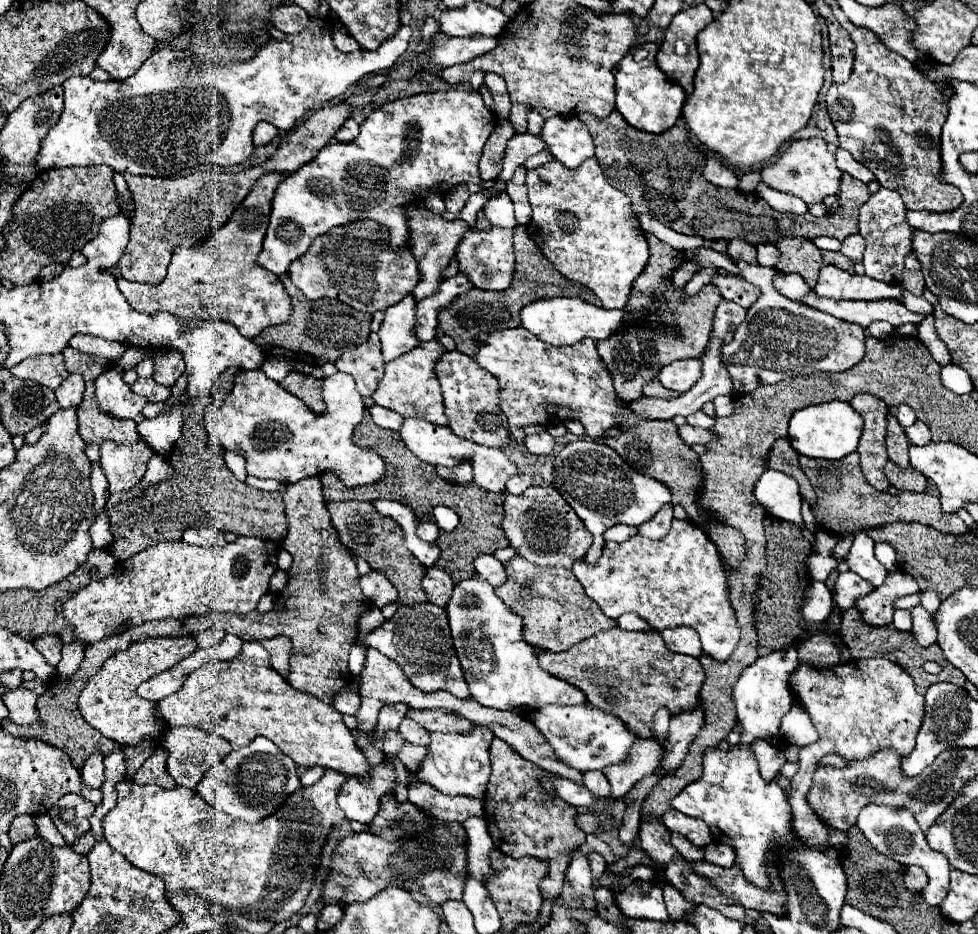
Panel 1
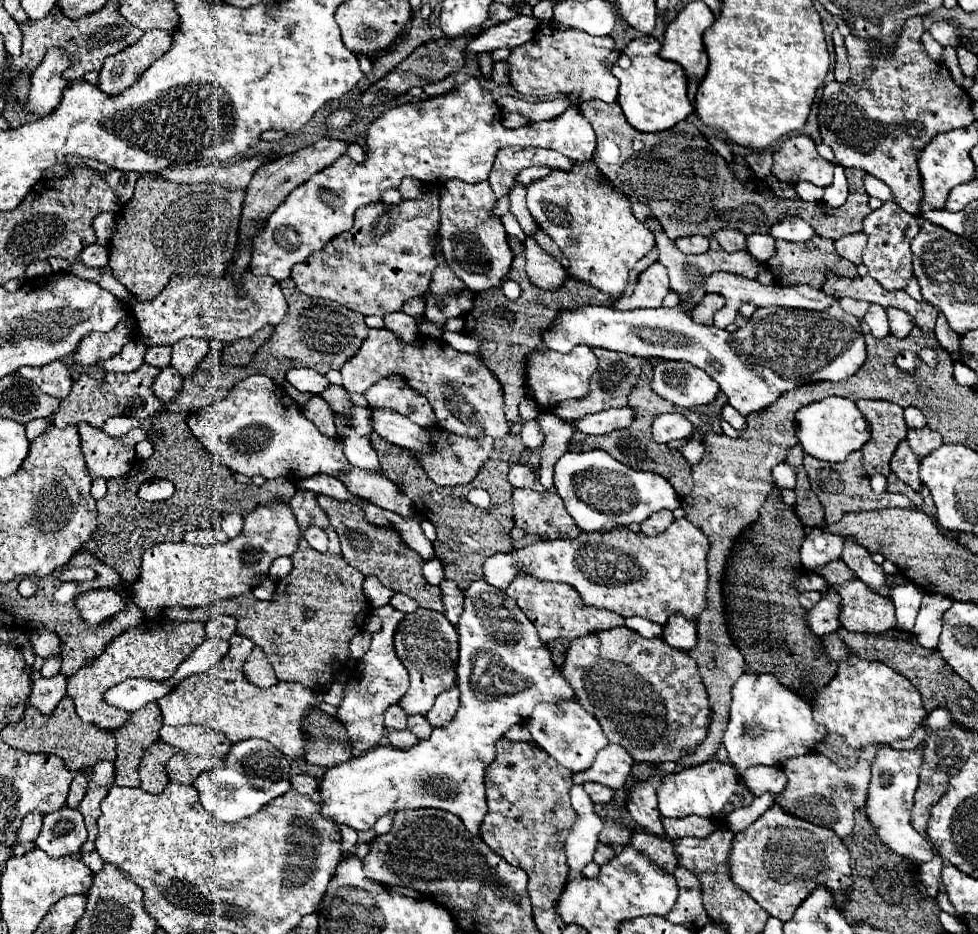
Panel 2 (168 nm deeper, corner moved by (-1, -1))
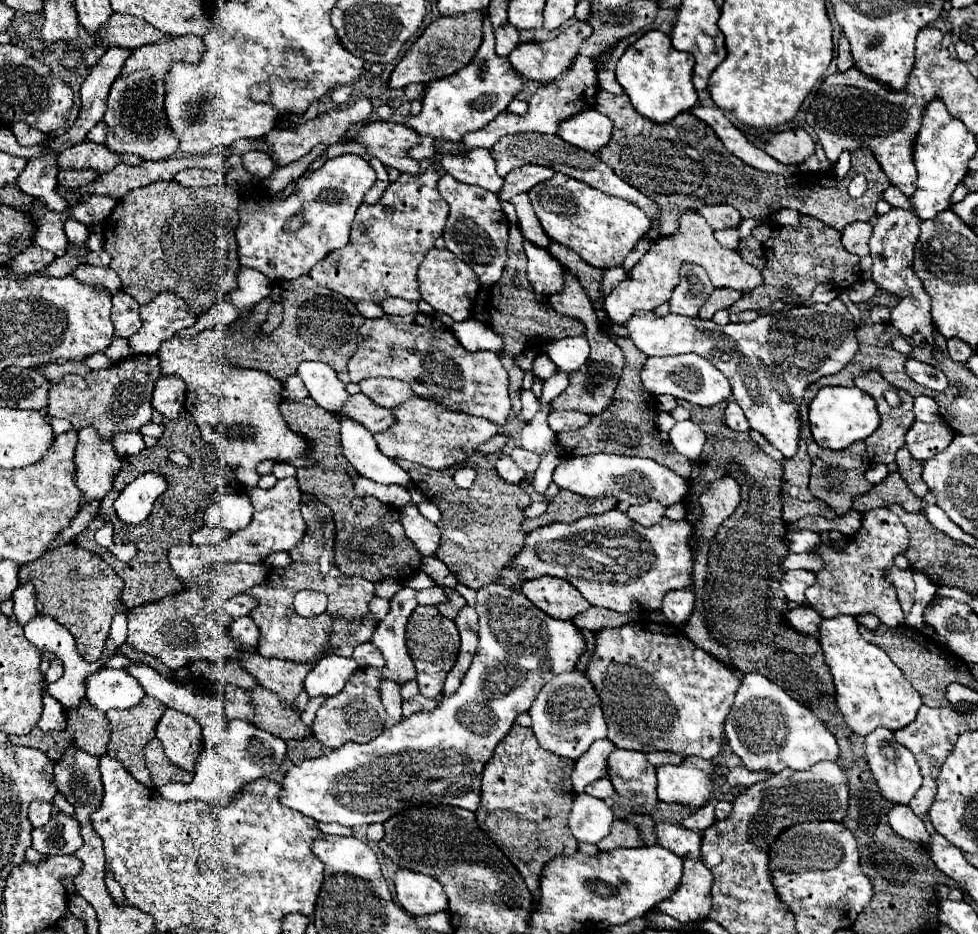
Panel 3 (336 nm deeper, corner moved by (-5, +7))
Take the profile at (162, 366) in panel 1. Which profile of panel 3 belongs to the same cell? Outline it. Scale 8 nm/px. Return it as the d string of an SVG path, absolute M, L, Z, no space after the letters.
M162 375L154 387L152 407L166 419L176 419L178 413L184 409L184 401L186 401L184 393L186 393L184 383L178 377Z

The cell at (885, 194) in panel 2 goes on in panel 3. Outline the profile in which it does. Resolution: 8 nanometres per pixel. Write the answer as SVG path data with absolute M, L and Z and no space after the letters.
M890 185L890 187L884 191L884 201L888 201L892 207L898 207L898 209L912 209L910 199L908 199L900 189L896 189L894 185Z

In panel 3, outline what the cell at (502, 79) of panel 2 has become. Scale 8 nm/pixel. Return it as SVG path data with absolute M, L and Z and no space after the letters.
M510 23L500 25L500 27L496 29L494 37L496 37L496 53L498 53L498 55L510 55L510 51L516 49L518 43L520 43L518 29L512 27Z

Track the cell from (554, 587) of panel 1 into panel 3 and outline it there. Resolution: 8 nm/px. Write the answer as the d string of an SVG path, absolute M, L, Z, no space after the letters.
M538 577L524 581L520 591L544 613L556 619L574 619L574 615L586 611L590 603L564 579Z

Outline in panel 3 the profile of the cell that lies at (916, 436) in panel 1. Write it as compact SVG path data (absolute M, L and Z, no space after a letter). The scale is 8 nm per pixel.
M938 419L936 423L914 421L914 425L906 433L906 449L920 463L944 451L950 441L952 441L952 429L944 419Z

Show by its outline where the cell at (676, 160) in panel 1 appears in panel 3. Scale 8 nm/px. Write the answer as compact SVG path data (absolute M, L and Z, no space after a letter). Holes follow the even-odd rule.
M598 91L594 107L614 121L612 141L604 149L600 149L600 159L610 169L614 169L618 177L622 177L640 193L658 203L660 217L656 219L658 223L650 225L646 233L648 239L676 233L676 217L680 209L696 211L700 205L716 203L734 205L740 211L742 219L770 217L772 213L790 207L802 215L816 217L828 227L842 231L854 221L870 221L876 211L876 203L890 187L890 179L866 147L858 147L852 151L852 167L844 179L836 179L836 175L830 175L828 171L816 171L814 175L798 173L798 179L794 175L780 177L758 171L728 153L718 135L708 125L704 125L704 121L688 111L676 115L668 123L656 123L640 115L632 107L626 93L612 95L608 91ZM858 173L866 177L868 189L860 199L852 199L848 195L848 183Z

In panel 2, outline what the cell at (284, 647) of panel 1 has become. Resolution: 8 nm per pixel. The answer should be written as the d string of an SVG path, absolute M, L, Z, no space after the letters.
M260 647L252 649L248 661L244 663L244 675L248 677L248 681L252 681L254 685L260 685L260 687L272 687L278 683L274 667L270 665L268 657L264 655L264 651Z

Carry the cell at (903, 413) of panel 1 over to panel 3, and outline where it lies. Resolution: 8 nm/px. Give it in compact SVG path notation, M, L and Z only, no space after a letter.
M916 397L914 415L916 415L918 421L924 421L924 423L932 423L932 421L940 419L938 405L936 405L936 401L932 397Z

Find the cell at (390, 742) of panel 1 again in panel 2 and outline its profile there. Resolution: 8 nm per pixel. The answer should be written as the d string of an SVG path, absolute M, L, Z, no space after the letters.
M398 703L392 705L392 707L386 711L386 715L384 715L384 725L386 725L388 731L404 731L404 729L408 729L408 725L406 725L406 715L404 715L404 711L400 709Z

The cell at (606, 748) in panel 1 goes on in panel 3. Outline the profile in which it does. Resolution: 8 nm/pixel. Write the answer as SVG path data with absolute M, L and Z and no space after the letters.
M574 669L552 677L552 681L540 689L528 713L532 717L532 731L538 743L560 757L576 761L594 741L606 739L606 721L602 715L600 699L594 691L594 685L582 671Z

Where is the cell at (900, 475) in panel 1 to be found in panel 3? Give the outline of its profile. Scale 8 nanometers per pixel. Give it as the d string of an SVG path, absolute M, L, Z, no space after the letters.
M890 473L886 481L882 481L880 485L874 485L868 493L856 497L852 503L852 509L858 513L864 513L868 509L888 507L892 503L904 507L908 513L918 513L922 509L922 499L914 497L908 485L904 485L904 479L900 477L900 473Z

